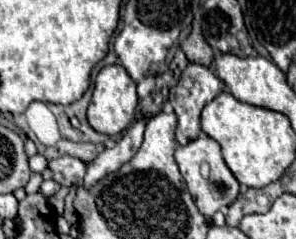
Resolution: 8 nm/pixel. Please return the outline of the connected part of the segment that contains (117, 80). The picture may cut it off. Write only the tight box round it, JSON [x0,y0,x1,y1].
[87,64,137,134]

